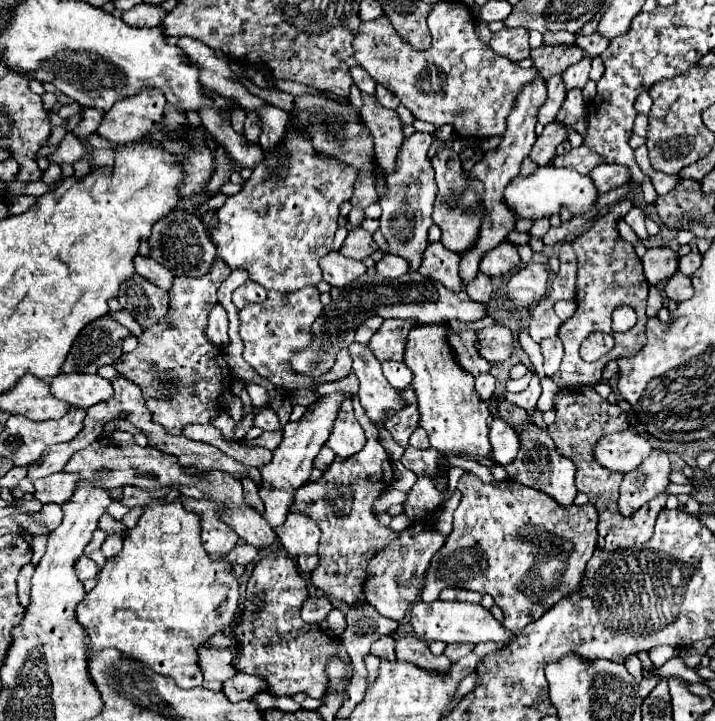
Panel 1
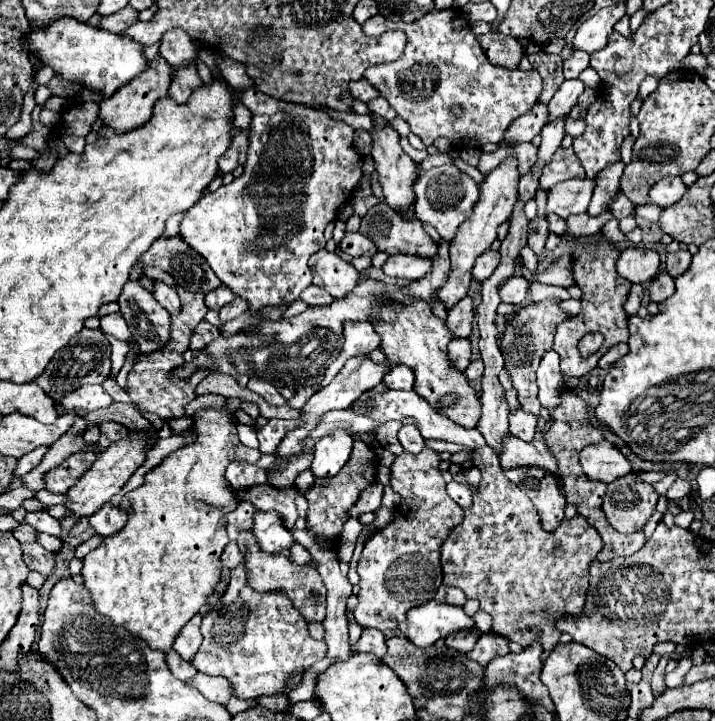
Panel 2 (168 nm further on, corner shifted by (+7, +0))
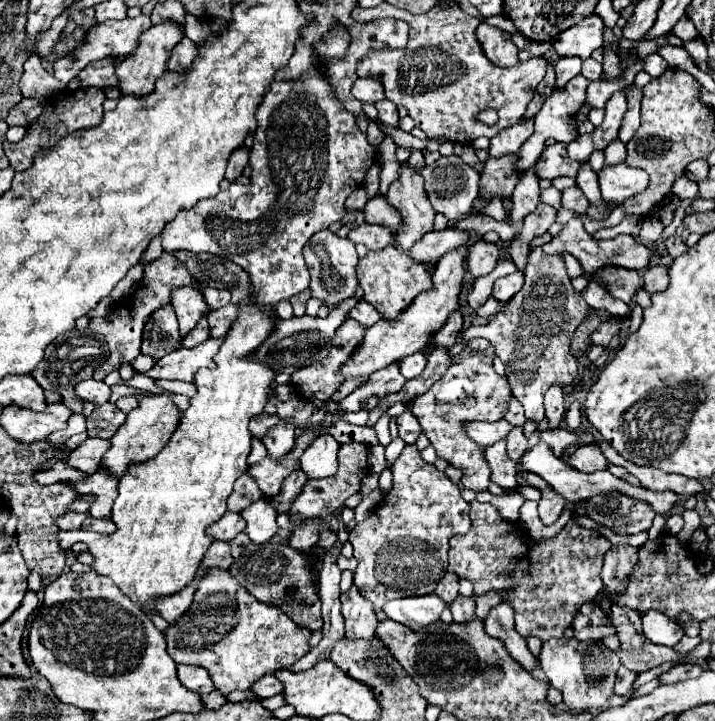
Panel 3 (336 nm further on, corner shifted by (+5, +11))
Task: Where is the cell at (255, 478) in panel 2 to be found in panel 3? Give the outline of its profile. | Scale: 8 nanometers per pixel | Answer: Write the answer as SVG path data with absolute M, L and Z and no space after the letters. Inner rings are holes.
M244 474L234 484L234 492L228 498L228 510L230 512L240 512L240 510L248 508L250 504L254 504L256 500L260 500L260 498L262 496L260 496L260 490L258 490L256 482L248 474Z

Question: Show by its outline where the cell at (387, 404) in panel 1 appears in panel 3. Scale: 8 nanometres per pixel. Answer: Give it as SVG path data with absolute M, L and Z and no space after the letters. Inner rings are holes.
M500 420L500 422L468 422L466 424L468 436L484 448L490 444L496 444L498 440L506 440L510 430L512 430L512 426L506 420Z

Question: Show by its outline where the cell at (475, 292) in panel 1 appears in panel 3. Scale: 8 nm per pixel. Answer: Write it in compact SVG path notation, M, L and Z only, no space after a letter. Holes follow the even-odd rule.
M454 312L450 316L450 320L442 326L442 330L432 338L434 348L450 348L452 344L456 344L460 330L462 330L462 314Z

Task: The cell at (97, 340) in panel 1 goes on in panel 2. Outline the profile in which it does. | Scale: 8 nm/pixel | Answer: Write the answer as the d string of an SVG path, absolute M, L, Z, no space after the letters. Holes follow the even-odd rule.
M86 329L80 331L66 347L62 347L52 361L48 363L46 371L36 377L34 381L44 389L44 393L48 393L54 401L60 399L60 395L66 395L86 383L102 383L108 375L110 375L110 343L104 337L104 333L100 329ZM102 339L102 341L100 341Z

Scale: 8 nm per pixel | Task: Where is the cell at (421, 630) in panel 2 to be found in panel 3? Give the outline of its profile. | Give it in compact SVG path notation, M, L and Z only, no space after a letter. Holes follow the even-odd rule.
M426 594L426 596L390 600L388 604L384 604L382 610L390 620L400 622L410 630L420 630L440 620L440 614L444 608L446 604L436 594Z

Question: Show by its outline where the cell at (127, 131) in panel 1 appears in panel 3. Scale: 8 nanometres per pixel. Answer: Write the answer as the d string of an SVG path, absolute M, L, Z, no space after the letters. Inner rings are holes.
M162 22L158 26L152 26L138 38L138 48L126 56L118 66L116 66L116 76L120 78L120 92L122 94L136 94L136 96L146 96L154 90L154 82L162 76L166 70L166 60L170 58L170 50L182 40L182 26L176 22Z

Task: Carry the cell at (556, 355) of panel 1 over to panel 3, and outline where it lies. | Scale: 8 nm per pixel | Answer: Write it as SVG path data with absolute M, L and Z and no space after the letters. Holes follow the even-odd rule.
M552 386L544 396L546 420L550 428L558 428L564 418L564 390L560 386Z

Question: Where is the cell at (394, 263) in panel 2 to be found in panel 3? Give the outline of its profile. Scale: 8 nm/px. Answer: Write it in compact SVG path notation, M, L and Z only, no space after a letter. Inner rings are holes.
M444 228L440 232L428 232L414 248L410 250L410 256L418 262L436 262L440 256L444 256L450 250L462 248L470 242L470 234L462 232L458 228Z

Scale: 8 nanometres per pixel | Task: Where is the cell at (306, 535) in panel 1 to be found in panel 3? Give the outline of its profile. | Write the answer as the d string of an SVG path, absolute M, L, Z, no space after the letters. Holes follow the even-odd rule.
M256 500L254 504L250 504L250 508L242 510L240 516L246 520L246 530L244 532L248 534L248 538L254 544L268 542L278 532L276 510L266 500Z

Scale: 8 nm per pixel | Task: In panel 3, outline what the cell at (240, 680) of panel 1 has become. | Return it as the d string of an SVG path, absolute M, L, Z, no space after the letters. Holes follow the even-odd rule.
M180 664L178 666L178 680L184 684L184 688L194 690L198 694L206 694L206 692L214 690L214 684L212 684L208 672L204 668L198 668L198 666Z

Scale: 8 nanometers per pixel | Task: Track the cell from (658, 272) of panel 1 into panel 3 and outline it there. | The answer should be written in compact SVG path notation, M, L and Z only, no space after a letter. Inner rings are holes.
M572 218L570 222L566 222L562 226L562 230L548 244L542 246L542 250L546 254L572 254L572 256L576 256L580 260L580 264L584 266L586 276L590 276L594 270L608 266L608 264L616 264L616 266L630 268L630 270L644 270L650 262L650 256L652 256L646 246L638 244L632 236L626 236L626 234L620 234L612 240L596 240L596 238L588 236L580 218Z

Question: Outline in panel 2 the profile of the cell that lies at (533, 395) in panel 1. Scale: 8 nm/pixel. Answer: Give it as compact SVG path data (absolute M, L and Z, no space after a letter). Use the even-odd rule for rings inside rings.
M516 407L510 413L510 433L524 441L532 441L536 437L536 423L538 423L538 417L528 415L522 407Z

